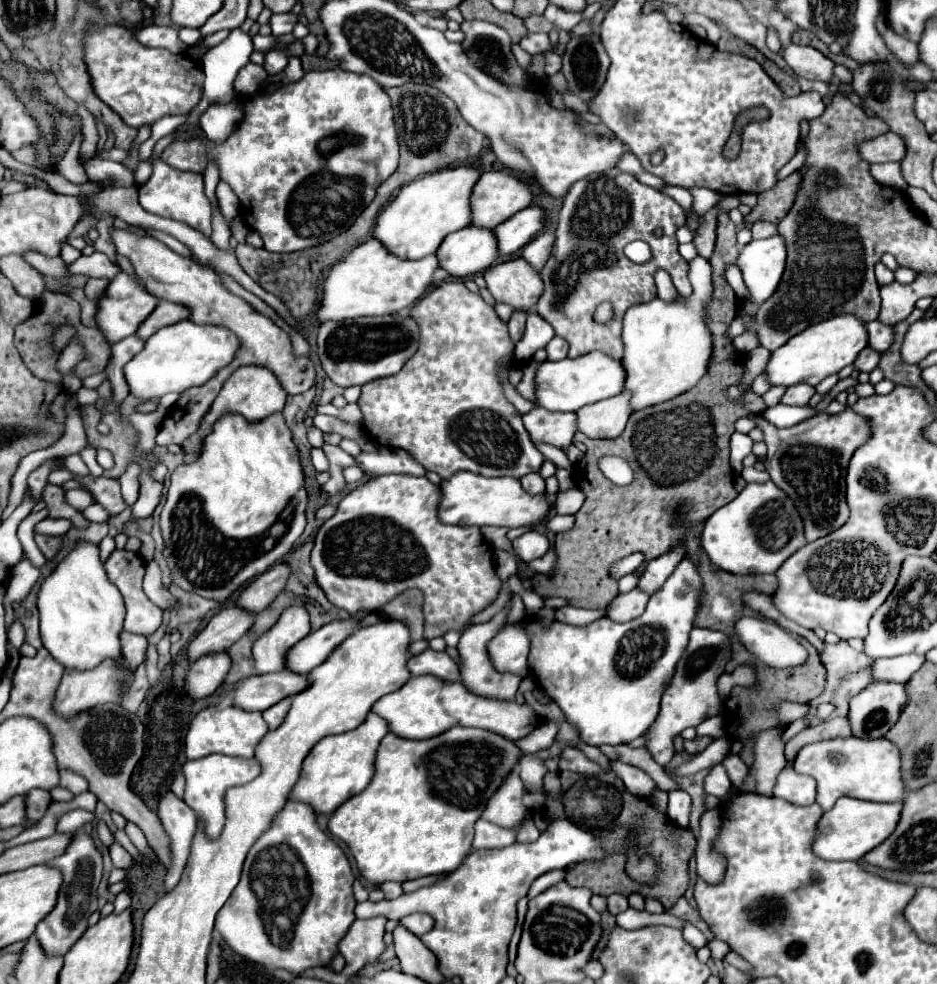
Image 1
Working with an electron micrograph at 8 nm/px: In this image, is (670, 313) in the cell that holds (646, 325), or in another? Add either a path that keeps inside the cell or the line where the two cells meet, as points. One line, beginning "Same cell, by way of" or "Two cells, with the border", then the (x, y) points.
Same cell, by way of (658, 326)

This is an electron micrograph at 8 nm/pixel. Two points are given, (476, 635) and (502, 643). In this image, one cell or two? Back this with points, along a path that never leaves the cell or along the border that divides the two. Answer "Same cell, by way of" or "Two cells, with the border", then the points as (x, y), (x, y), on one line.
Two cells, with the border (503, 627), (487, 644), (486, 649), (489, 658), (495, 670), (498, 670), (500, 673), (516, 674), (522, 679)

